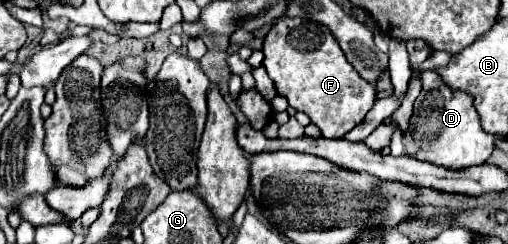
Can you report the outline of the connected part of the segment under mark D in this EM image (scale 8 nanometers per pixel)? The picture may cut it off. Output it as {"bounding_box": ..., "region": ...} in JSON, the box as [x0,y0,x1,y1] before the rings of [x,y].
{"bounding_box":[404,70,492,168],"region":[[[434,70],[420,72],[422,90],[414,102],[414,114],[410,118],[410,130],[404,134],[406,152],[418,160],[426,160],[446,168],[468,168],[484,164],[492,150],[492,134],[486,134],[478,122],[478,114],[472,106],[472,96],[464,90],[450,90]]]}

